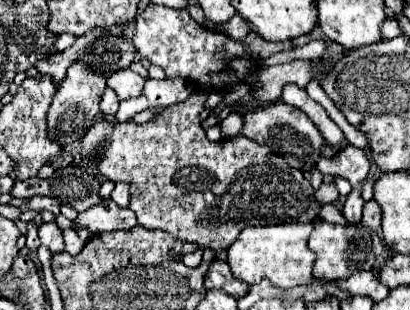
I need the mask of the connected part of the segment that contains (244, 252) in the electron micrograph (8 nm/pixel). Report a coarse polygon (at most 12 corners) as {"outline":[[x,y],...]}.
{"outline":[[312,222],[242,230],[232,274],[280,288],[312,280]]}

